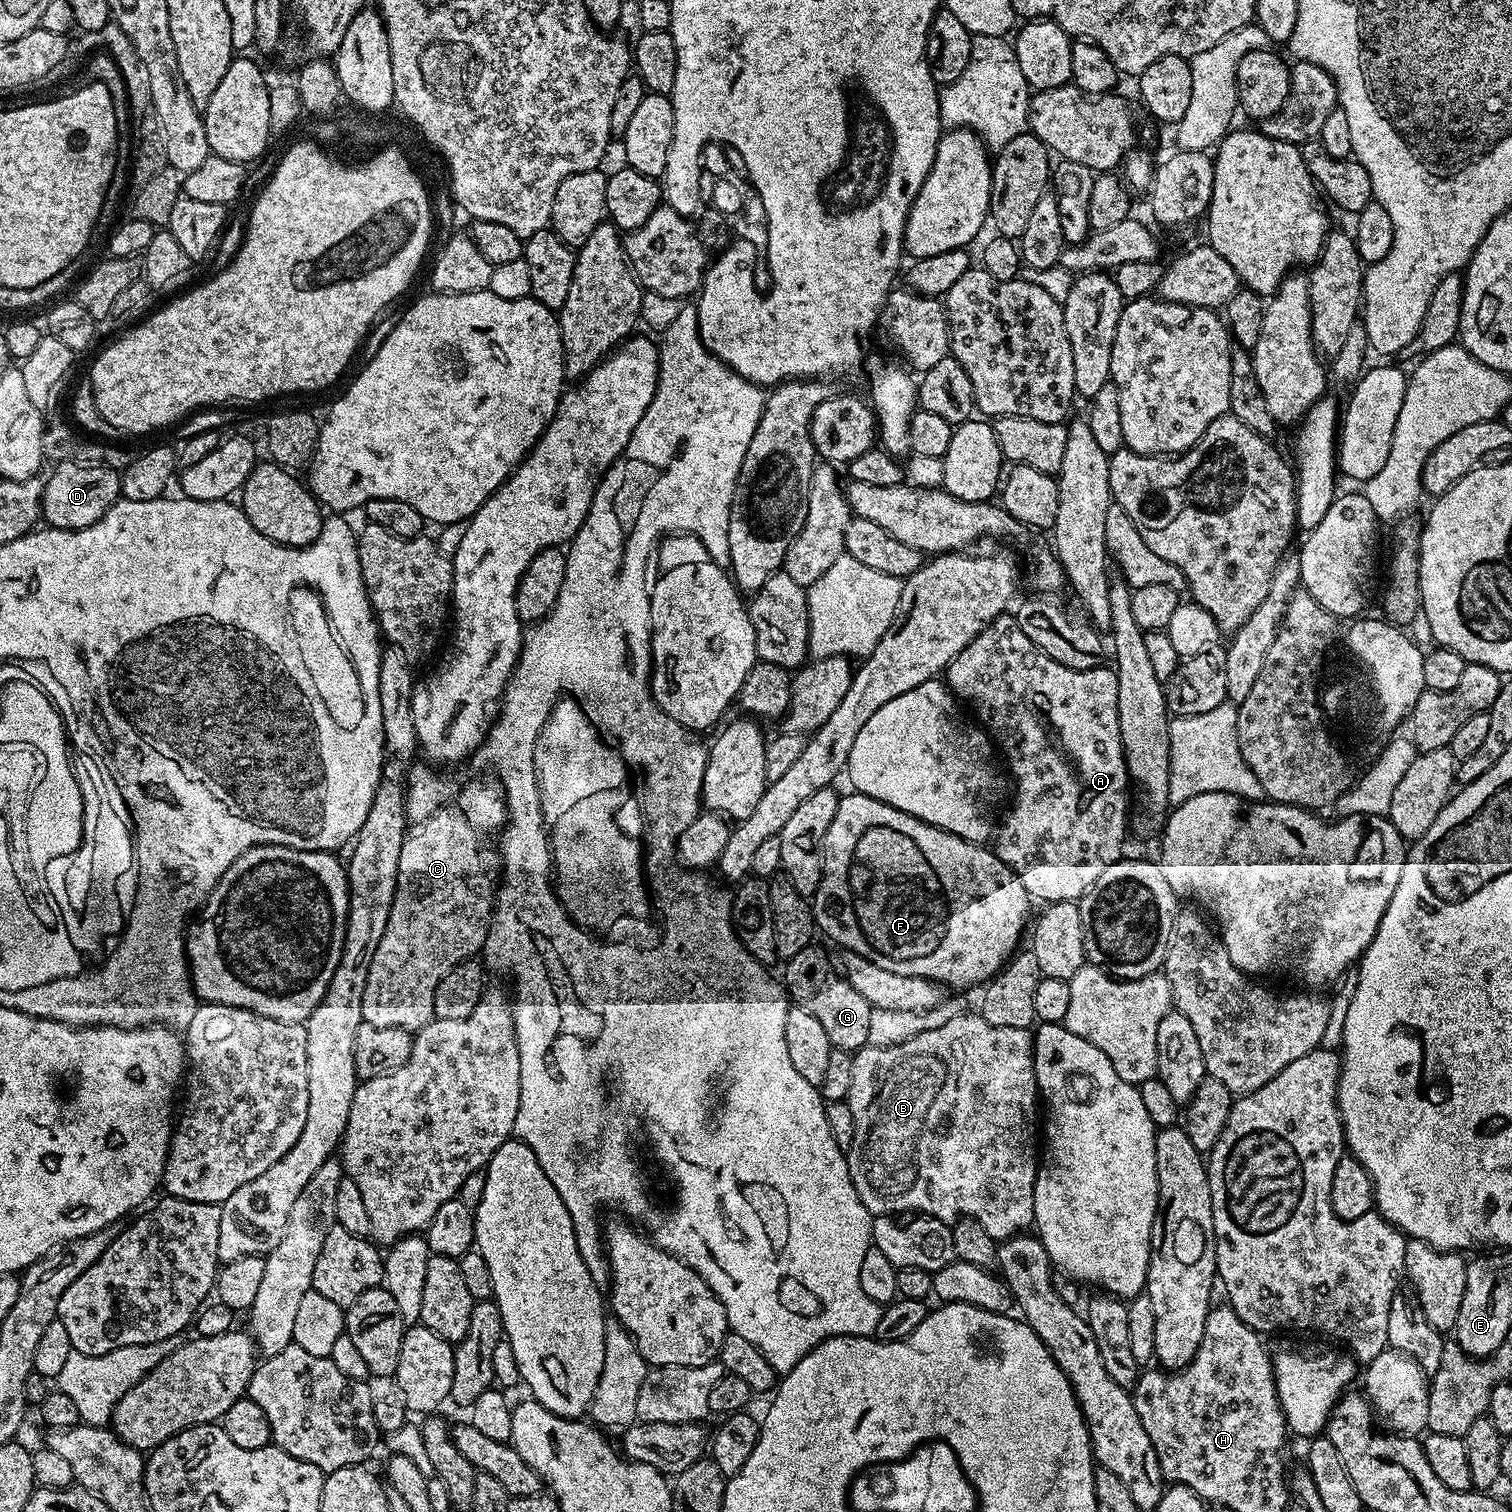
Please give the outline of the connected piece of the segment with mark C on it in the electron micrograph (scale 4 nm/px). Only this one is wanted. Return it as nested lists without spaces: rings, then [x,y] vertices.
[[[492,778],[492,780],[472,780],[468,785],[465,786],[464,789],[461,790],[460,793],[456,796],[456,801],[453,804],[448,804],[445,806],[437,807],[436,812],[432,816],[427,816],[424,819],[419,821],[420,824],[411,829],[405,835],[404,845],[402,846],[402,858],[398,858],[398,878],[396,879],[396,897],[394,898],[394,902],[392,903],[392,909],[390,910],[390,918],[386,922],[386,934],[382,934],[382,942],[378,942],[378,950],[374,950],[374,962],[370,962],[370,974],[366,974],[366,990],[362,990],[362,1014],[364,1015],[364,1023],[365,1024],[373,1024],[374,1026],[382,1026],[385,1028],[386,1026],[394,1026],[395,1028],[404,1028],[407,1032],[411,1032],[413,1034],[420,1031],[420,1029],[424,1028],[428,1025],[428,1021],[433,1019],[434,1016],[434,994],[438,990],[438,982],[442,982],[442,978],[446,978],[446,974],[450,974],[450,970],[454,970],[454,966],[458,966],[462,963],[463,960],[470,960],[476,957],[479,957],[481,953],[484,951],[484,944],[490,938],[489,924],[492,921],[492,910],[494,907],[494,901],[498,895],[498,873],[502,868],[502,861],[498,855],[497,849],[494,847],[494,840],[492,844],[492,835],[499,833],[501,829],[505,827],[507,818],[510,813],[510,805],[506,799],[506,788],[505,785],[501,784],[499,779]]]

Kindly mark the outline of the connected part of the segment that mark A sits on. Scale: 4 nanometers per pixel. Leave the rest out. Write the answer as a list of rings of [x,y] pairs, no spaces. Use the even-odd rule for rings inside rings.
[[[1005,614],[998,617],[997,620],[992,621],[988,627],[983,628],[983,630],[981,630],[966,646],[966,650],[959,652],[959,654],[948,663],[946,669],[946,683],[948,689],[951,690],[957,701],[964,702],[964,700],[968,700],[969,706],[976,711],[977,718],[975,717],[975,719],[986,729],[989,737],[994,741],[995,747],[999,749],[999,751],[1000,748],[1004,751],[1004,756],[1008,759],[1009,769],[1007,768],[1007,771],[1010,773],[1011,783],[1012,780],[1016,783],[1016,793],[1012,796],[1012,805],[1009,806],[1008,813],[1004,816],[1004,821],[1002,821],[1001,824],[998,824],[998,827],[994,832],[994,841],[996,840],[996,844],[994,843],[994,851],[996,857],[1011,868],[1013,874],[1015,874],[1015,876],[1022,882],[1022,886],[1027,890],[1029,897],[1031,897],[1033,901],[1044,900],[1043,903],[1045,905],[1057,904],[1063,900],[1078,902],[1091,890],[1094,886],[1094,882],[1098,882],[1098,878],[1102,878],[1102,874],[1106,871],[1106,866],[1110,866],[1115,860],[1121,859],[1123,852],[1120,851],[1124,848],[1124,831],[1128,828],[1128,788],[1130,792],[1130,781],[1128,778],[1128,763],[1124,761],[1124,747],[1122,746],[1122,738],[1120,737],[1120,723],[1118,722],[1118,678],[1116,677],[1115,671],[1113,671],[1111,667],[1107,668],[1107,666],[1091,668],[1090,670],[1074,670],[1070,666],[1062,666],[1062,662],[1054,662],[1054,658],[1047,656],[1037,644],[1030,642],[1030,638],[1026,638],[1026,634],[1022,634],[1020,628],[1017,628],[1015,615]]]

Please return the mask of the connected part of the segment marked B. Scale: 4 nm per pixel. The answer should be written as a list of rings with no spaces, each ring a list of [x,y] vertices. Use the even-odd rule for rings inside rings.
[[[953,1014],[950,1022],[946,1022],[946,1026],[938,1026],[938,1030],[926,1030],[922,1034],[918,1034],[914,1038],[910,1038],[901,1044],[894,1046],[886,1046],[885,1048],[874,1048],[865,1046],[855,1053],[852,1058],[853,1076],[850,1077],[850,1090],[846,1107],[852,1115],[852,1149],[847,1149],[846,1166],[850,1170],[850,1178],[852,1185],[856,1188],[858,1198],[868,1208],[869,1213],[873,1217],[886,1216],[889,1214],[923,1214],[933,1216],[945,1222],[955,1222],[962,1216],[969,1216],[978,1222],[982,1222],[982,1227],[986,1230],[986,1234],[990,1234],[993,1240],[1003,1242],[1009,1240],[1012,1236],[1019,1236],[1027,1233],[1034,1224],[1034,1182],[1036,1181],[1036,1170],[1038,1167],[1038,1093],[1036,1091],[1036,1075],[1032,1069],[1032,1042],[1034,1036],[1029,1029],[1011,1028],[1010,1026],[990,1026],[990,1022],[986,1022],[986,1018],[982,1018],[979,1014],[972,1016],[960,1016]]]

